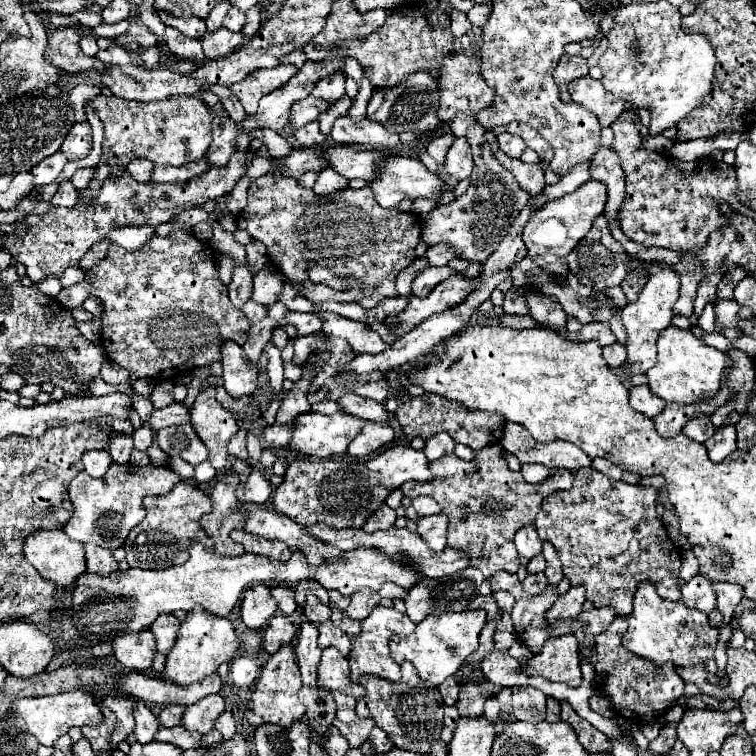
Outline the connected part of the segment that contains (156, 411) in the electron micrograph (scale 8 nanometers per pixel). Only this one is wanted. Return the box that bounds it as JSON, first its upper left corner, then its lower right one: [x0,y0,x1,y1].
[145,402,189,430]

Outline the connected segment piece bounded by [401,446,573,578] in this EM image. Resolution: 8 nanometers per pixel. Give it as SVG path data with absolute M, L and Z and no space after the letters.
M483 448L475 454L473 462L461 460L455 454L443 456L441 460L435 460L429 464L429 470L433 472L433 480L429 482L405 482L401 486L403 496L407 498L417 498L417 496L431 496L439 506L441 512L449 518L449 530L447 530L447 544L451 548L457 548L461 552L465 552L469 556L469 564L479 568L483 572L485 578L493 576L493 572L505 570L515 574L519 568L519 560L517 560L517 550L513 544L513 536L519 528L533 524L535 522L535 514L541 508L541 500L557 490L567 490L573 484L573 472L565 472L565 468L553 468L551 476L545 482L539 484L529 484L523 480L523 476L519 472L509 470L507 462L501 458L501 448Z

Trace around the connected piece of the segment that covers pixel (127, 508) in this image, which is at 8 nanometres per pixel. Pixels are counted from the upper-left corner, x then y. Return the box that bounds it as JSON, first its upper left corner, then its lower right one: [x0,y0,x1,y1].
[63,464,179,550]

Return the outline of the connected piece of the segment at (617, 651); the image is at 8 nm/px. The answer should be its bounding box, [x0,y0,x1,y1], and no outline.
[591,618,683,722]

